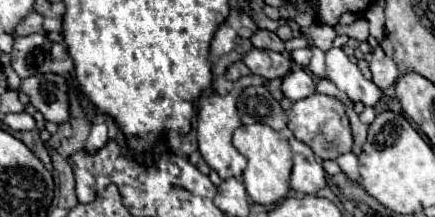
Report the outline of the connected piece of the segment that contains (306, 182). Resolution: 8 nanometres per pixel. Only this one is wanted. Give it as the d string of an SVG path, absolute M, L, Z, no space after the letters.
M290 140L292 152L294 152L294 168L292 168L292 190L298 194L316 194L326 184L326 172L322 164L316 162L314 152L302 144L300 140Z

